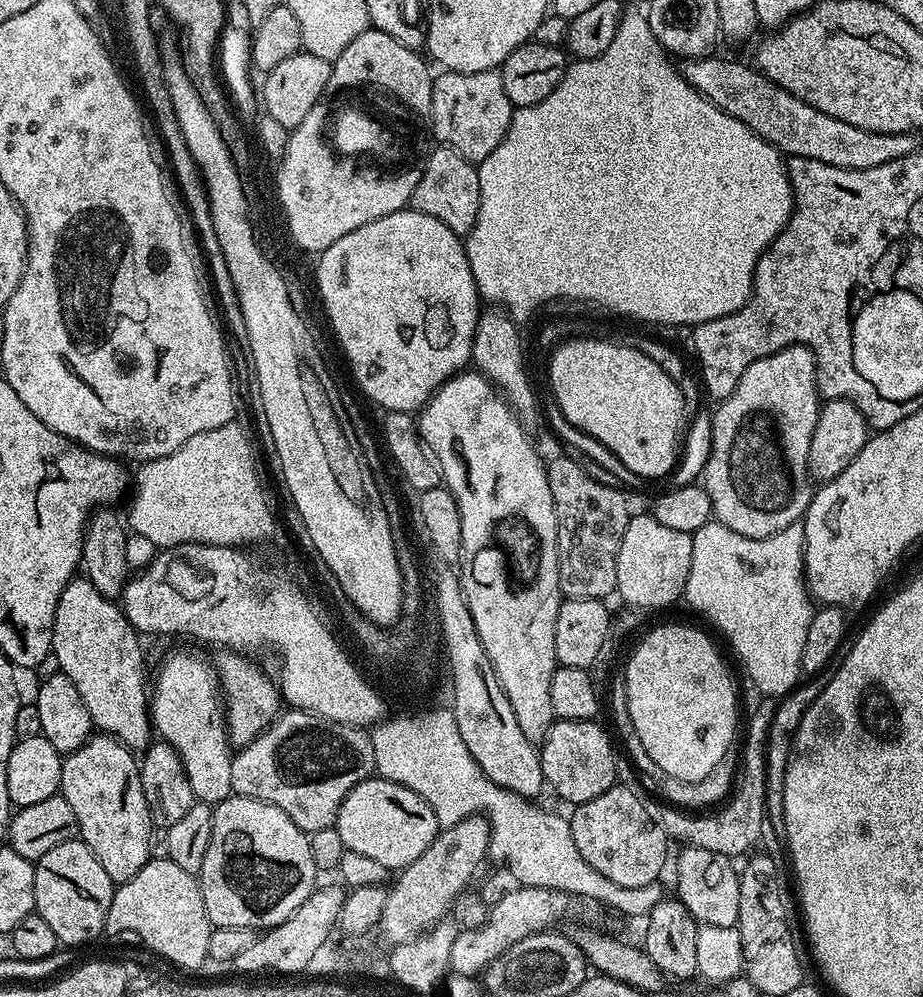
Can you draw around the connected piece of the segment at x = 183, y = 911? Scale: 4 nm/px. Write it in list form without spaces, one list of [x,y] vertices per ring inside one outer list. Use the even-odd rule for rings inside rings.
[[[167,858],[149,860],[142,870],[138,870],[138,874],[134,874],[134,878],[113,891],[104,923],[107,935],[120,936],[123,932],[129,932],[141,940],[139,943],[149,953],[158,954],[188,972],[209,963],[208,947],[212,930],[206,906],[202,902],[199,879],[186,874],[182,866]]]

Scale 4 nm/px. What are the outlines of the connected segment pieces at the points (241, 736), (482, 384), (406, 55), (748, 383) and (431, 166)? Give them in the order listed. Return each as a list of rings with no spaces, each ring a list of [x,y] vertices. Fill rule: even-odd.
[[[224,650],[219,653],[220,657],[215,657],[214,667],[216,677],[220,680],[220,694],[224,701],[224,719],[228,729],[228,738],[233,749],[239,750],[249,744],[258,734],[262,734],[268,729],[268,725],[280,715],[282,711],[282,697],[278,691],[278,684],[275,679],[267,680],[264,672],[255,664],[255,659],[247,655],[231,650]]]
[[[465,370],[457,372],[433,392],[418,413],[418,431],[421,441],[440,465],[443,487],[456,500],[460,515],[459,551],[473,551],[472,561],[462,571],[462,583],[478,638],[482,638],[486,658],[490,658],[494,674],[498,674],[498,682],[506,698],[510,698],[518,727],[530,743],[539,745],[554,723],[550,680],[558,667],[554,626],[558,622],[558,610],[562,603],[558,522],[545,461],[540,461],[519,419],[521,417],[491,380],[487,380],[481,372]]]
[[[369,27],[367,32],[358,34],[342,54],[332,61],[329,89],[353,88],[357,81],[375,80],[379,84],[391,86],[395,92],[400,93],[409,104],[415,105],[420,112],[432,111],[432,81],[433,73],[428,73],[429,61],[415,48],[402,46],[398,38],[390,38],[388,32],[380,32],[377,28]]]
[[[791,344],[789,348],[778,350],[766,358],[758,358],[744,371],[735,390],[719,401],[715,407],[712,412],[713,444],[702,475],[702,487],[706,490],[706,494],[712,503],[713,517],[722,526],[734,530],[734,534],[742,534],[746,538],[754,538],[755,540],[778,534],[782,530],[786,530],[786,526],[797,523],[803,517],[805,510],[808,508],[808,503],[811,502],[814,495],[814,484],[810,479],[808,459],[810,458],[810,442],[812,441],[814,428],[818,426],[818,418],[822,407],[822,397],[816,388],[816,359],[812,351],[804,344]]]
[[[433,147],[424,161],[422,178],[418,178],[418,186],[414,186],[414,194],[410,201],[411,211],[430,214],[430,218],[438,218],[458,237],[467,237],[476,225],[480,209],[480,173],[473,161],[462,158],[452,148]]]

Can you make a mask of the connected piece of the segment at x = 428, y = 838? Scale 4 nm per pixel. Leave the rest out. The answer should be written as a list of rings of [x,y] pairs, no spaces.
[[[379,778],[364,780],[358,786],[354,786],[350,794],[346,794],[336,815],[334,827],[338,830],[338,834],[342,834],[342,842],[347,851],[366,854],[366,858],[374,858],[374,862],[382,862],[385,870],[392,868],[399,870],[410,866],[414,858],[422,858],[430,842],[436,840],[437,832],[441,831],[439,822],[434,818],[434,810],[430,810],[430,806],[420,795],[406,786]]]

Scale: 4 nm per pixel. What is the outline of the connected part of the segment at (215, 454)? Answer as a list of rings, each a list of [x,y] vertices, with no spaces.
[[[239,422],[218,426],[218,430],[194,434],[194,438],[178,446],[178,450],[157,460],[143,461],[137,468],[140,469],[136,476],[134,472],[134,487],[130,492],[132,505],[128,508],[126,524],[135,535],[150,538],[157,550],[173,548],[179,544],[246,546],[250,540],[267,539],[269,529],[272,528],[274,510],[264,497],[260,472],[256,469],[256,456],[252,453],[252,444]]]

